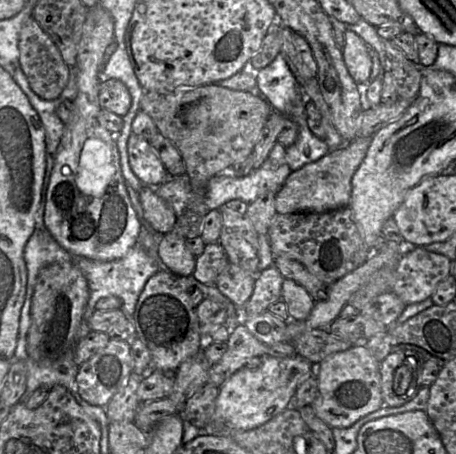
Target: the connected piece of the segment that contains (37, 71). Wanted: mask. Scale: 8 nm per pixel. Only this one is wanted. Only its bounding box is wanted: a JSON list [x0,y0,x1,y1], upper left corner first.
[18,17,70,100]

